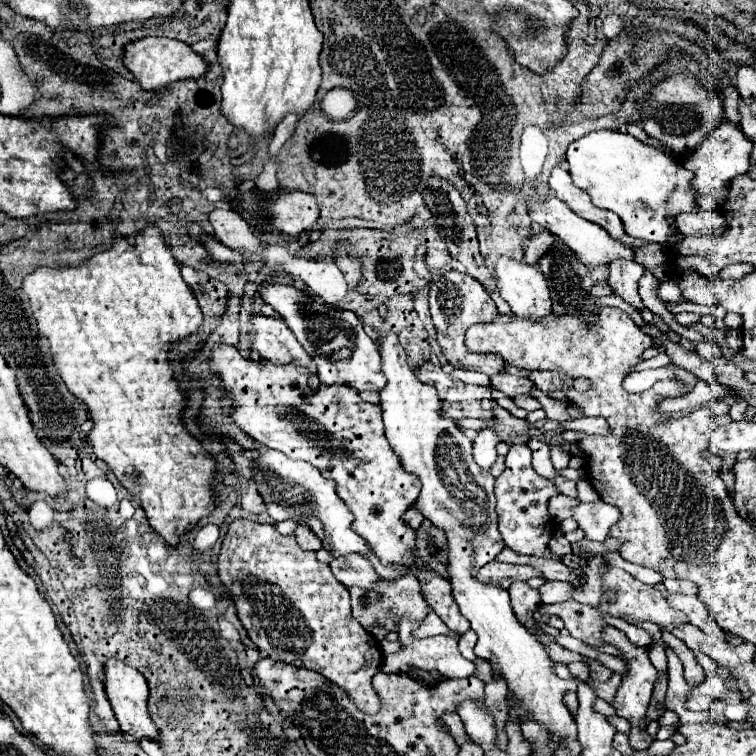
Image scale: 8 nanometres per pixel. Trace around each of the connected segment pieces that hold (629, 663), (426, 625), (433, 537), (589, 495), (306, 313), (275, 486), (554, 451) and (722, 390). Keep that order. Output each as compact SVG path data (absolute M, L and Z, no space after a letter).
M606 626L606 628L604 628L602 640L604 640L606 644L616 646L616 648L620 650L620 654L622 654L620 658L626 662L626 674L622 676L622 684L618 686L616 696L614 696L614 700L612 700L610 706L616 710L618 716L622 716L622 718L626 718L626 720L630 722L630 734L628 734L628 736L630 736L630 746L632 746L634 750L646 750L646 748L652 744L654 738L646 732L646 728L642 728L642 722L646 720L646 710L648 710L648 706L650 706L652 692L654 692L654 686L656 686L656 680L660 678L660 672L652 666L652 662L650 662L650 658L648 658L648 648L632 644L632 642L626 638L626 634L620 632L620 630L616 630L614 626Z
M430 608L428 616L424 619L422 625L414 631L414 636L418 639L431 637L439 634L450 634L448 627L440 620L435 612Z
M424 520L422 526L416 530L416 554L434 572L440 572L440 576L448 578L448 572L446 572L448 548L446 548L444 532L440 532L438 528L432 528L432 524L428 524L428 520Z
M588 480L578 482L578 500L580 502L596 502L600 496L598 492L588 484Z
M266 284L266 288L262 288L260 294L264 302L274 306L274 310L286 320L288 328L300 340L304 350L312 356L322 384L326 386L342 384L354 388L356 392L364 390L380 392L386 386L386 378L380 372L378 346L364 332L364 326L358 322L356 314L330 308L328 304L322 304L312 296L306 296L294 286Z
M258 446L256 464L258 464L258 472L256 472L254 480L258 484L260 496L264 498L266 506L268 506L268 514L272 516L274 522L294 520L294 522L306 524L314 532L314 536L318 536L322 540L322 548L328 550L330 554L334 554L334 558L354 552L354 554L360 554L366 560L370 560L372 566L380 564L376 554L368 546L368 542L352 530L354 516L346 508L346 504L338 498L336 484L332 484L332 480L320 476L320 472L316 472L316 468L312 468L312 464L308 464L308 462L292 460L276 450L262 448L262 446Z
M554 444L554 446L550 446L550 460L552 460L554 468L556 468L556 470L560 470L560 468L566 468L566 466L568 466L570 454L568 454L562 446Z
M698 380L694 390L680 396L680 398L670 398L670 400L662 400L658 404L658 408L662 412L680 412L680 410L686 410L686 408L694 408L694 406L700 406L700 404L706 404L710 402L712 398L720 398L720 396L728 396L732 394L730 390L726 390L726 386L718 386L718 384L708 384L704 380Z

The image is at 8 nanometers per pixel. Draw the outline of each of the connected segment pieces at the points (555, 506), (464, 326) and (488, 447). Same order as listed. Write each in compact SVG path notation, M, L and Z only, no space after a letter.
M558 494L558 496L554 496L554 498L550 500L548 512L550 512L550 516L552 516L554 520L562 522L562 520L566 520L566 518L572 516L572 510L574 510L576 506L578 506L578 500L576 500L576 498Z
M446 272L440 280L430 284L430 312L432 312L434 326L436 326L436 340L442 348L442 354L454 368L476 370L476 372L484 372L488 376L494 376L494 374L500 374L506 370L504 360L500 356L476 354L464 346L464 334L470 326L492 322L498 316L496 304L492 302L490 294L482 288L482 284L478 280L474 280L472 276L464 276L460 272Z
M480 430L478 438L472 440L472 456L474 462L482 468L482 470L490 470L490 466L496 460L496 434L492 430Z

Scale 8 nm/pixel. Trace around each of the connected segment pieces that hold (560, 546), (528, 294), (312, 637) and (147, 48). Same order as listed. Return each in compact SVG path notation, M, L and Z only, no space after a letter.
M554 536L554 538L550 540L550 550L552 550L558 558L562 558L562 556L568 554L568 552L572 552L570 542L568 542L564 536Z
M500 258L496 264L496 282L500 288L500 296L510 304L512 312L526 320L542 320L544 316L552 314L552 300L550 300L550 288L544 280L538 266L518 264L514 258Z
M234 520L222 542L218 556L218 576L226 590L236 598L238 618L246 628L250 640L272 660L292 664L296 668L308 668L322 674L326 680L344 688L350 694L354 706L364 714L376 714L380 710L378 692L372 688L374 674L382 666L382 648L360 622L352 618L350 594L342 586L328 564L316 560L316 552L304 552L296 536L282 536L270 524L258 524L250 520Z
M146 36L134 42L128 42L124 46L124 66L128 72L134 74L136 82L144 90L160 90L176 80L184 78L200 78L206 72L204 58L192 52L192 48L180 40L170 40L170 38L154 38Z

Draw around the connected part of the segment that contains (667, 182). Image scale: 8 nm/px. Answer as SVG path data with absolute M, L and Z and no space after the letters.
M596 130L580 140L572 142L566 152L566 162L570 166L570 176L578 188L582 188L594 206L612 210L620 216L624 230L628 236L634 238L646 238L652 242L658 242L662 246L674 246L680 240L684 240L682 234L678 234L676 228L676 216L684 212L696 212L696 190L692 186L692 172L686 170L676 158L642 144L630 134L614 132L614 130Z

